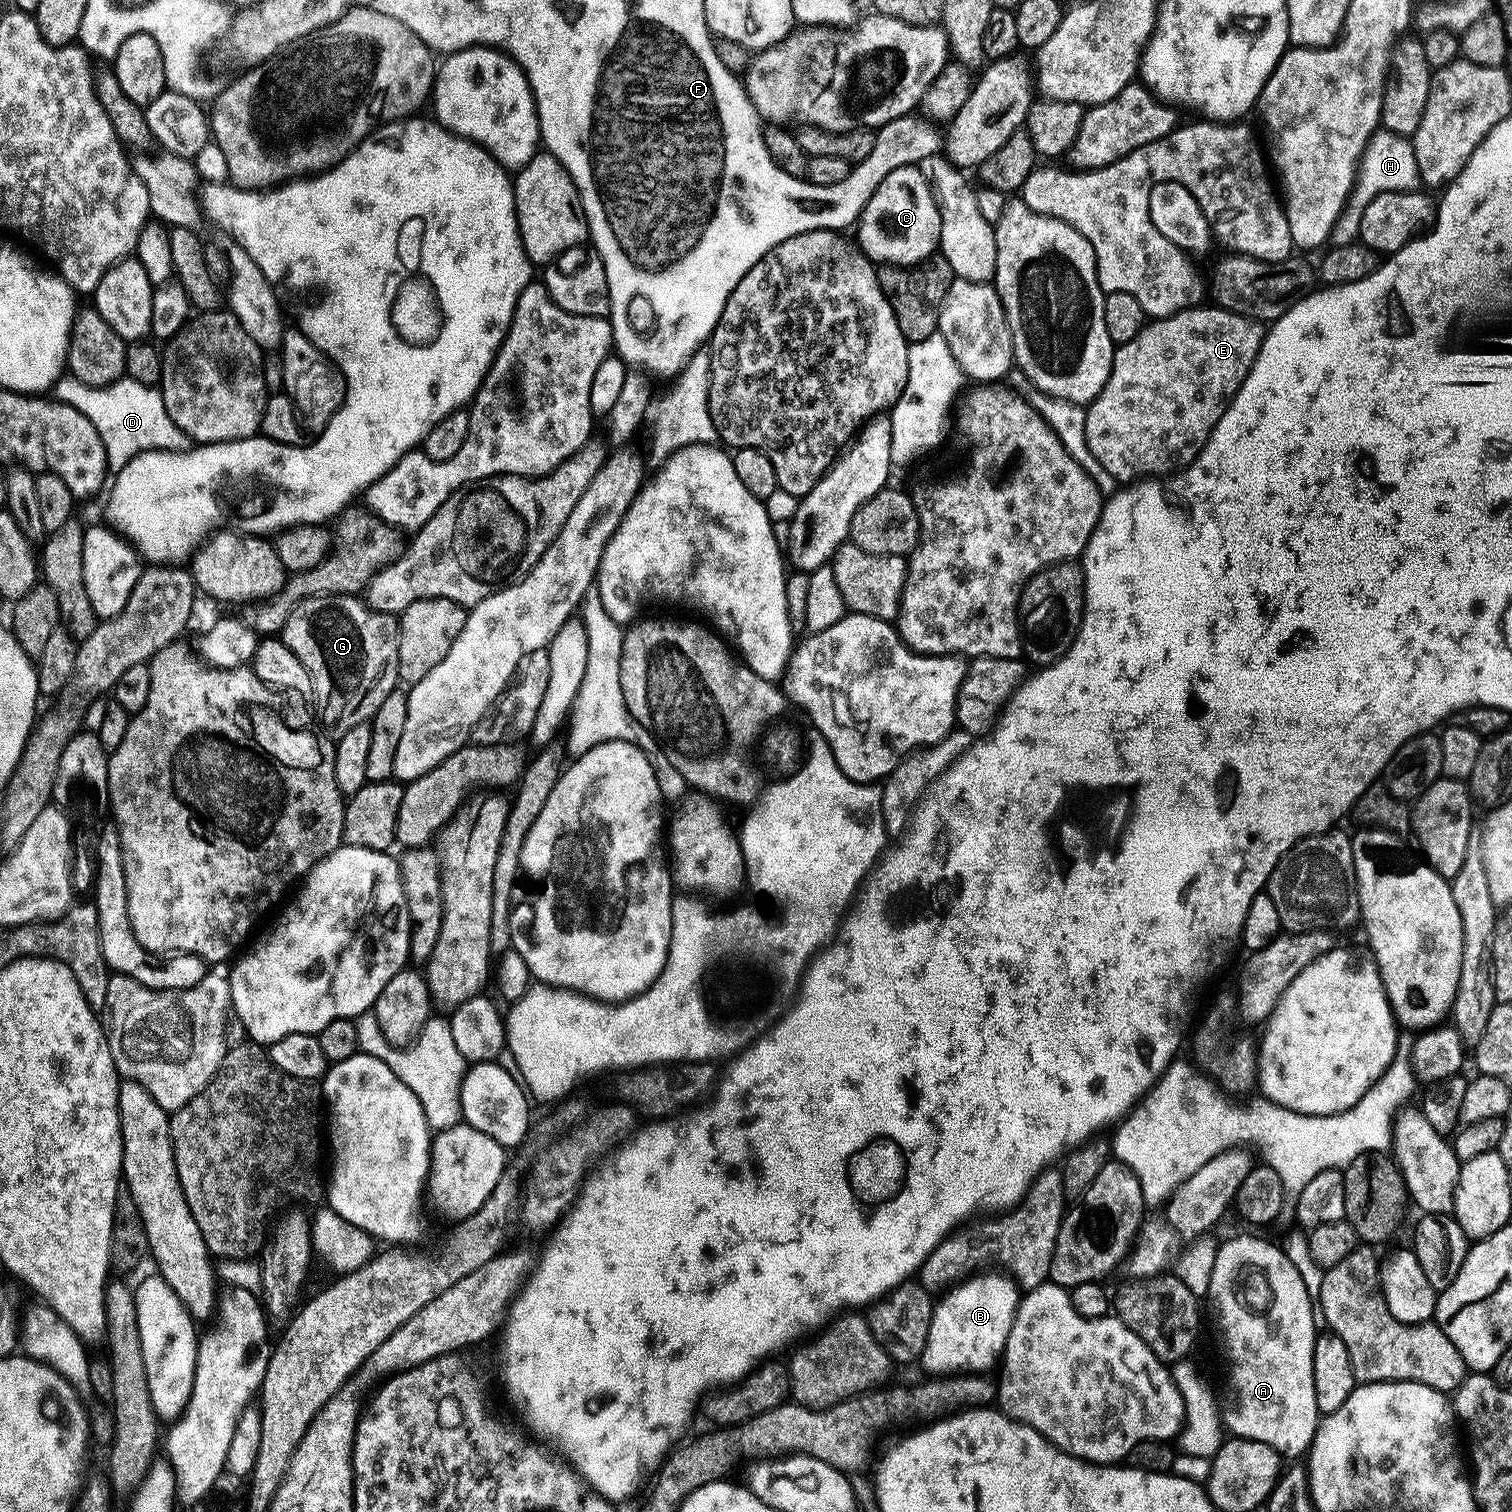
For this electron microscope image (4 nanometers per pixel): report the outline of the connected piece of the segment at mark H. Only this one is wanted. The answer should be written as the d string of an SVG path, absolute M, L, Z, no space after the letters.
M1377 130L1368 140L1364 157L1360 159L1360 167L1356 174L1356 182L1352 185L1352 192L1348 195L1342 214L1336 219L1330 237L1333 245L1350 244L1359 237L1360 222L1366 206L1378 198L1383 192L1415 192L1421 187L1418 174L1418 162L1414 158L1412 141L1408 138L1395 136L1392 132Z

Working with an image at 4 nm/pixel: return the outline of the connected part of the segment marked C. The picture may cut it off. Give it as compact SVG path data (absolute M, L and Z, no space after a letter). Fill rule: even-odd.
M909 166L899 168L890 174L874 190L870 202L860 211L860 218L855 225L854 233L860 239L860 248L869 261L886 264L918 264L926 257L933 255L940 246L940 206L936 202L936 197L932 191L929 177L920 173L919 167Z

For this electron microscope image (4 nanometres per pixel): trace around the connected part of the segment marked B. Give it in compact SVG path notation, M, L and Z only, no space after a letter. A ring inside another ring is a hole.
M969 1275L963 1282L945 1291L933 1307L930 1334L922 1357L922 1364L932 1371L929 1373L984 1372L995 1360L997 1363L1001 1359L1022 1292L1011 1275L976 1275Z

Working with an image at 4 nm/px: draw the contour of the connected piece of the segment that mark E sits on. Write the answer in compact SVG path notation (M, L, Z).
M1189 306L1173 316L1153 319L1145 323L1142 331L1130 338L1130 342L1119 345L1112 353L1110 378L1106 378L1106 386L1102 386L1091 404L1087 405L1086 446L1107 474L1121 485L1131 485L1141 478L1167 477L1191 466L1218 426L1222 414L1226 414L1232 405L1242 382L1246 382L1260 352L1266 331L1261 321L1240 316L1237 312L1227 312L1219 306L1196 307Z

